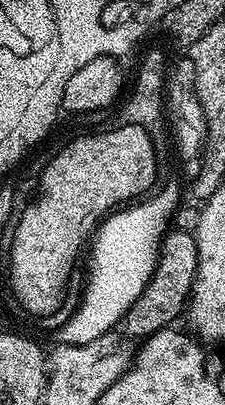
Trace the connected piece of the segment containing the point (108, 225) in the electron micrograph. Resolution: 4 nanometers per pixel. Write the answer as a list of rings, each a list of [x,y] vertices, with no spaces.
[[[167,185],[156,197],[150,197],[112,212],[98,226],[89,245],[91,266],[87,269],[83,298],[80,299],[79,306],[72,311],[71,318],[56,331],[54,340],[58,344],[89,343],[112,332],[122,322],[129,307],[133,307],[137,295],[145,291],[145,283],[149,283],[151,272],[155,270],[159,242],[167,232],[176,209],[181,205],[179,189],[175,185]]]

